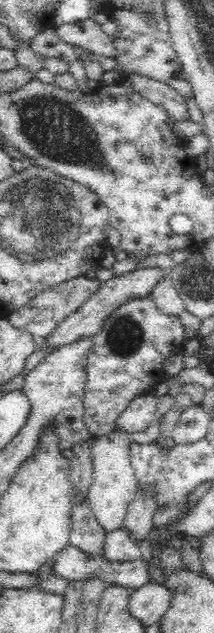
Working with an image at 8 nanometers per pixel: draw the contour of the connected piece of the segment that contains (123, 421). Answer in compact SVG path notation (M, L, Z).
M144 394L134 397L124 412L116 419L115 429L133 435L146 430L158 418L156 396Z

